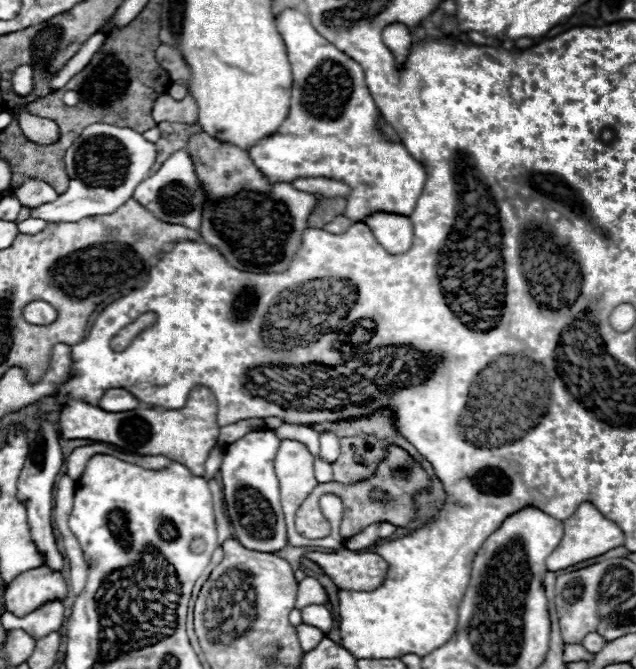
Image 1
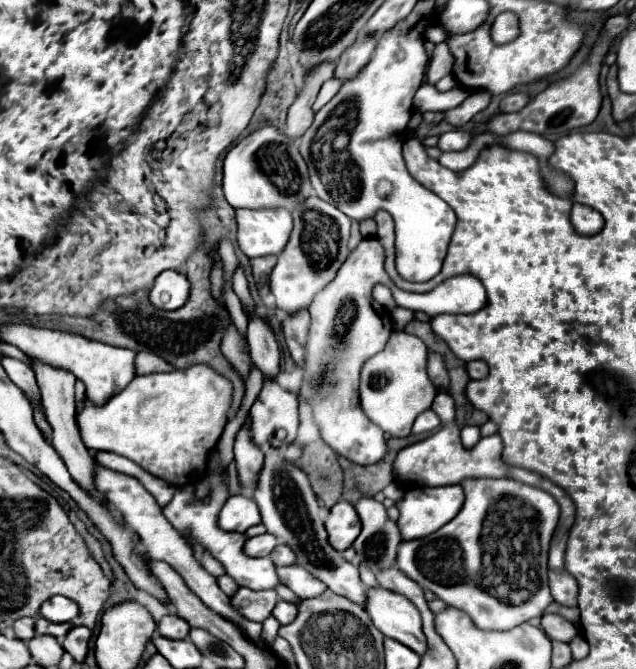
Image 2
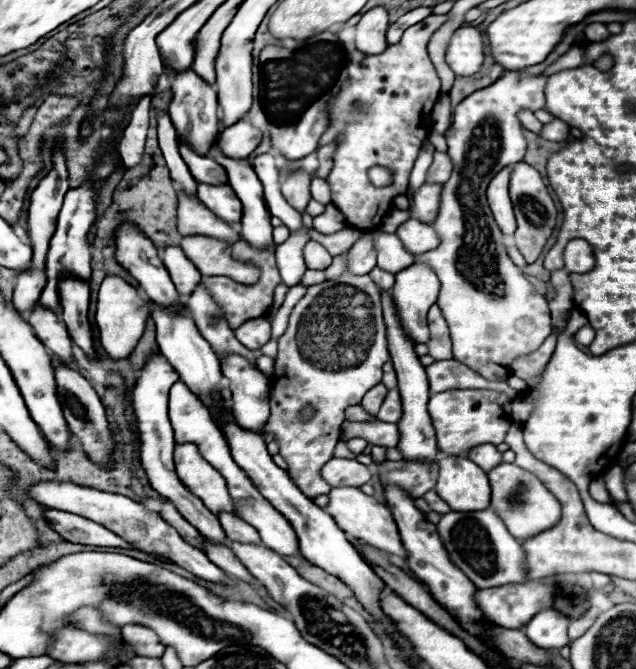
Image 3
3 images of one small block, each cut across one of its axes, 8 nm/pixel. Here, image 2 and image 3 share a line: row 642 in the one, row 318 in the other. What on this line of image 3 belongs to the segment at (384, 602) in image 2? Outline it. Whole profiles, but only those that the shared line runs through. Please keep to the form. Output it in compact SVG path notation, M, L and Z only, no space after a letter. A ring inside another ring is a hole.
M412 264L396 274L396 284L392 288L392 298L400 312L404 330L412 340L428 342L430 330L426 324L426 314L432 304L436 304L440 292L440 280L434 270L426 264Z

